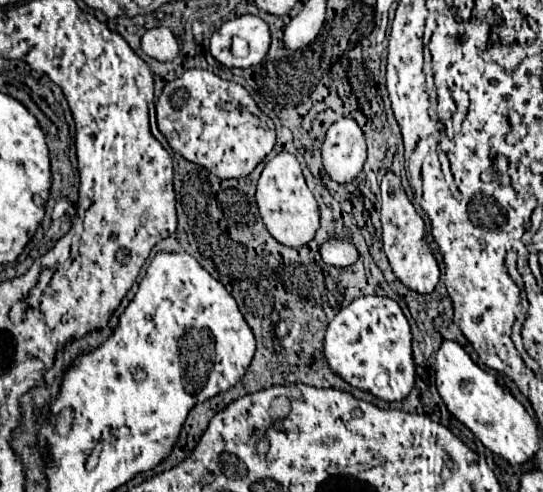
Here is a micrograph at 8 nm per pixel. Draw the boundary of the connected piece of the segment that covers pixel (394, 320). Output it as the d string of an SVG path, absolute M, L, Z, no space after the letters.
M378 295L360 297L340 309L326 329L324 357L332 373L382 401L404 401L414 389L416 363L412 357L412 333L408 319L394 299Z

